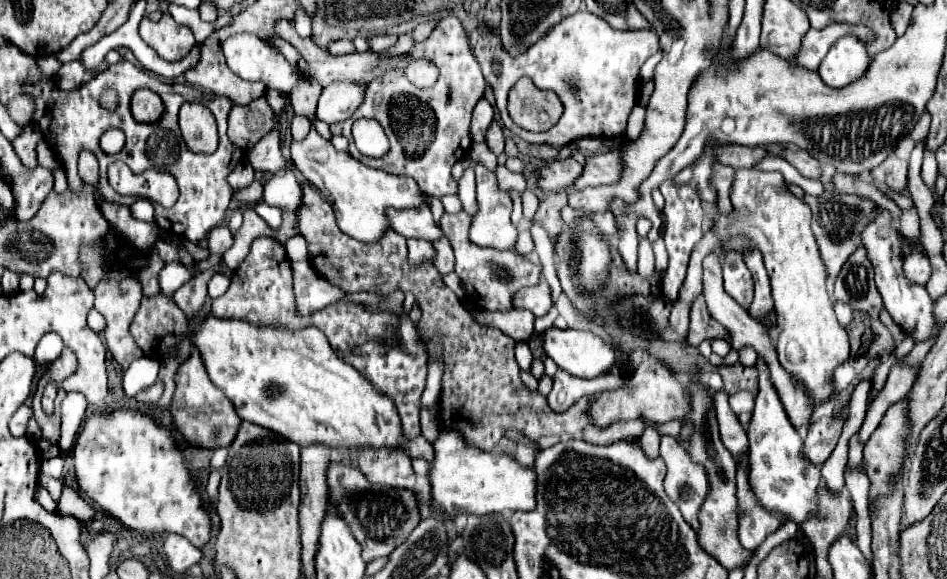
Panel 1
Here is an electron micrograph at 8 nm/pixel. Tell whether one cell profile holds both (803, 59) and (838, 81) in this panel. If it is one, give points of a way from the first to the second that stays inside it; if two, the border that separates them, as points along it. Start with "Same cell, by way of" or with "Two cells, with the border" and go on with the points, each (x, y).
Two cells, with the border (817, 71), (822, 59), (824, 59), (828, 49), (834, 44), (836, 39), (842, 38), (844, 35), (853, 35), (864, 42)

